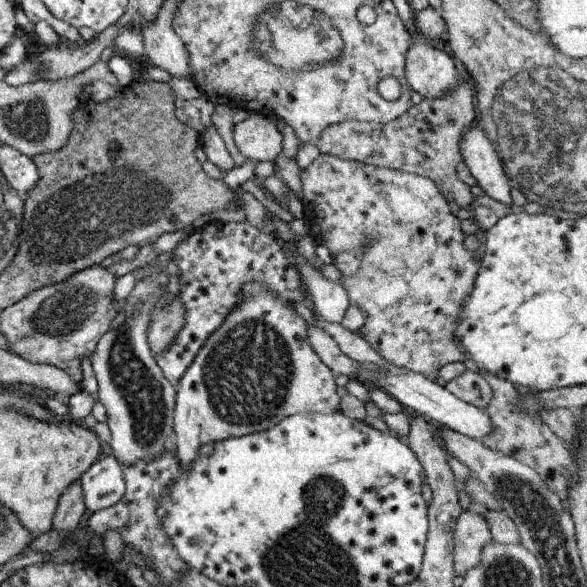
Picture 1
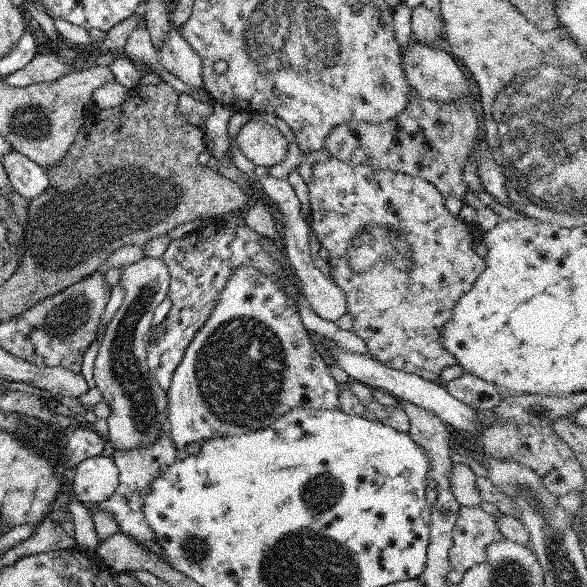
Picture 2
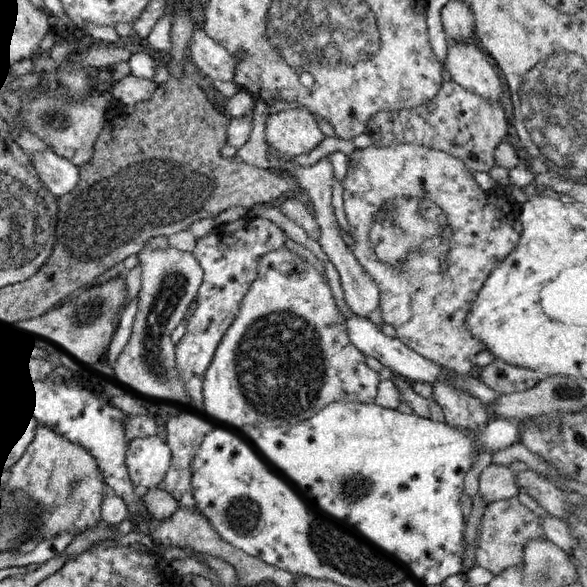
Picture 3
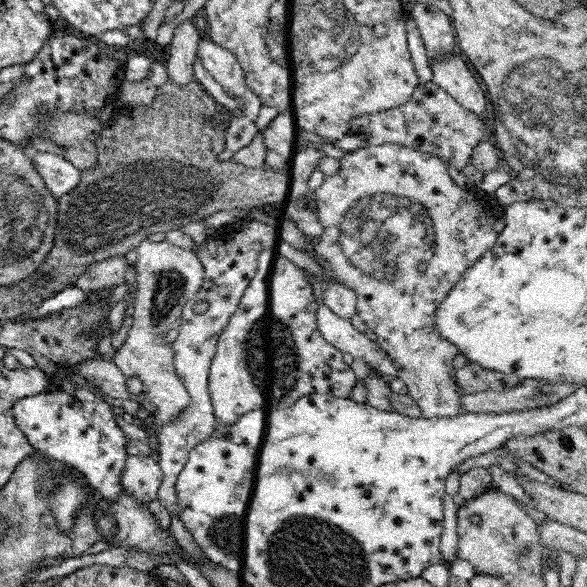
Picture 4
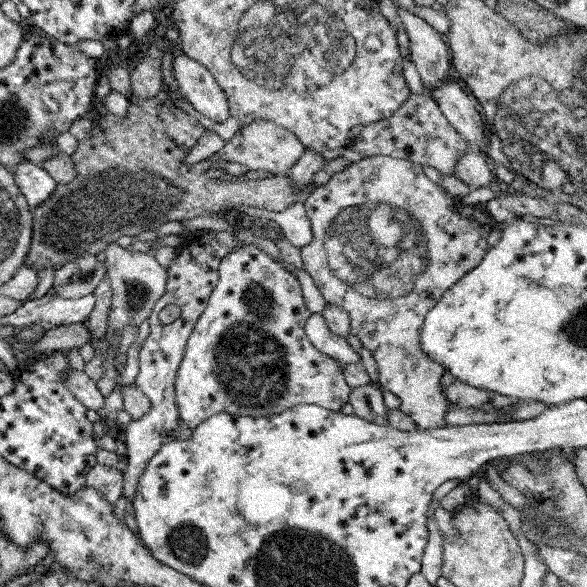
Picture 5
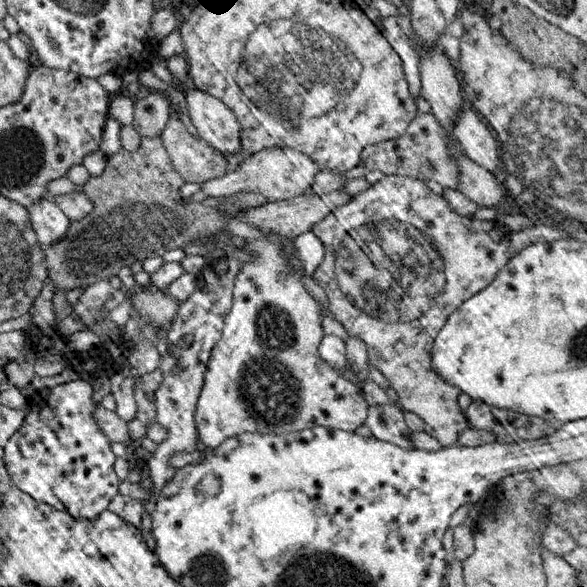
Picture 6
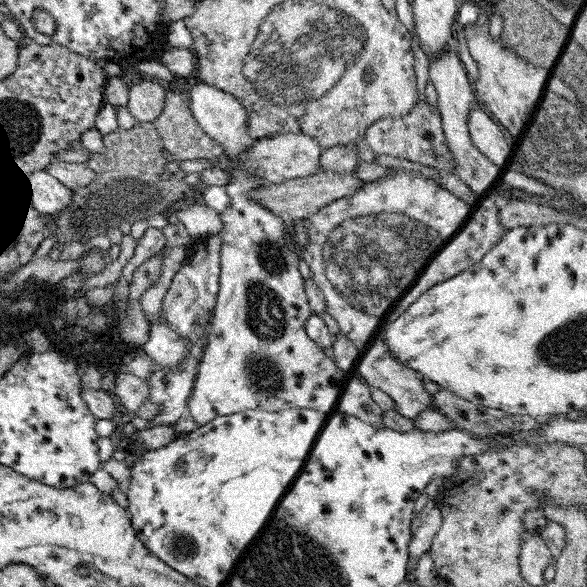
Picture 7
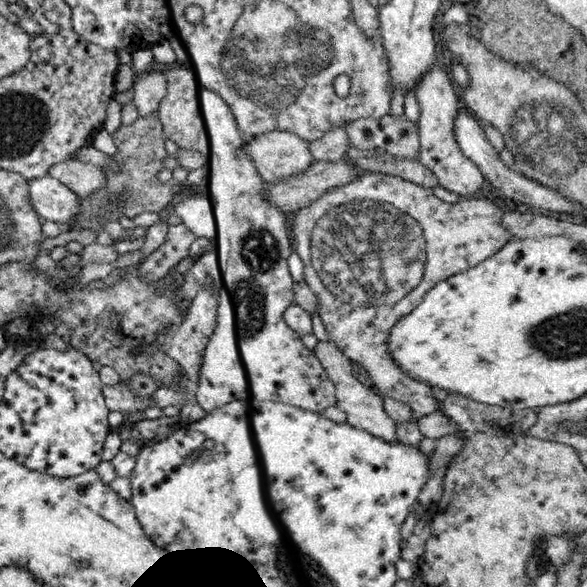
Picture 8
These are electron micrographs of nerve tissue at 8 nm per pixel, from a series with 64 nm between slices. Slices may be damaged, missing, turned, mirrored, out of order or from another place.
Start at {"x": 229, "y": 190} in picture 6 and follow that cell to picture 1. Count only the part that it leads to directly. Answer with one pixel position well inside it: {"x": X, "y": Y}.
{"x": 257, "y": 139}

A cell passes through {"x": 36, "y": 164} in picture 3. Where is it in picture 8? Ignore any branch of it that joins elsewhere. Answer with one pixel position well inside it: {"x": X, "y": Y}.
{"x": 54, "y": 202}

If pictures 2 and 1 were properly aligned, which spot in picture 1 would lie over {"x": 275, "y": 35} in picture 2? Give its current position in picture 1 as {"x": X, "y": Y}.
{"x": 276, "y": 36}

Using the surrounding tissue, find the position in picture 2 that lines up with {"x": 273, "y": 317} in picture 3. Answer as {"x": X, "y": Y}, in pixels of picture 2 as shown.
{"x": 234, "y": 322}

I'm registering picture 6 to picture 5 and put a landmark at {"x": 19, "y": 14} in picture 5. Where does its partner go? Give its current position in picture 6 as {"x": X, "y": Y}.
{"x": 24, "y": 47}

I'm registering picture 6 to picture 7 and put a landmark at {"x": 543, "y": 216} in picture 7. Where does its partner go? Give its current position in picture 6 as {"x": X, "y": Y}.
{"x": 557, "y": 238}

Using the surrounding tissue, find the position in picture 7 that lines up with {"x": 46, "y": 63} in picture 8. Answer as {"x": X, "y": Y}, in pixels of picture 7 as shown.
{"x": 34, "y": 73}

